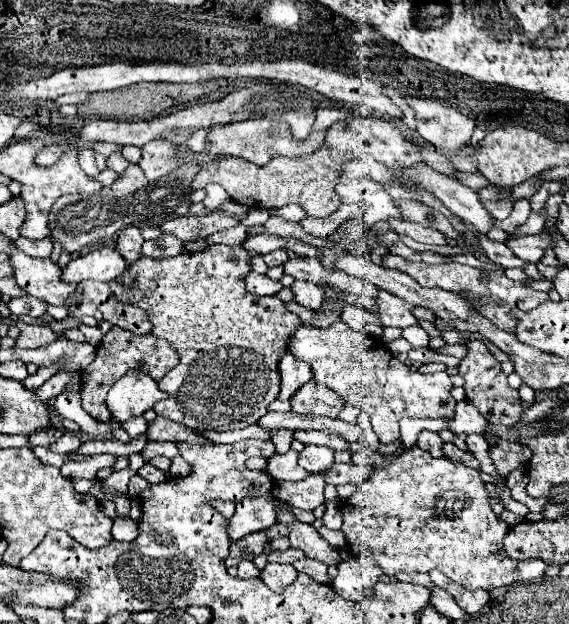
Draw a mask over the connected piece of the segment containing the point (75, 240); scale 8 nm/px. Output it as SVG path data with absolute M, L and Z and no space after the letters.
M131 164L131 168L125 170L115 184L101 188L93 196L81 196L81 194L61 196L57 198L57 202L49 212L51 240L61 242L63 248L69 252L77 252L89 244L101 244L103 240L113 238L121 228L129 224L161 226L165 220L171 220L173 216L187 216L191 204L189 194L193 192L189 184L195 174L197 166L187 164L177 168L173 174L163 176L161 180L149 182L145 180L139 166Z

